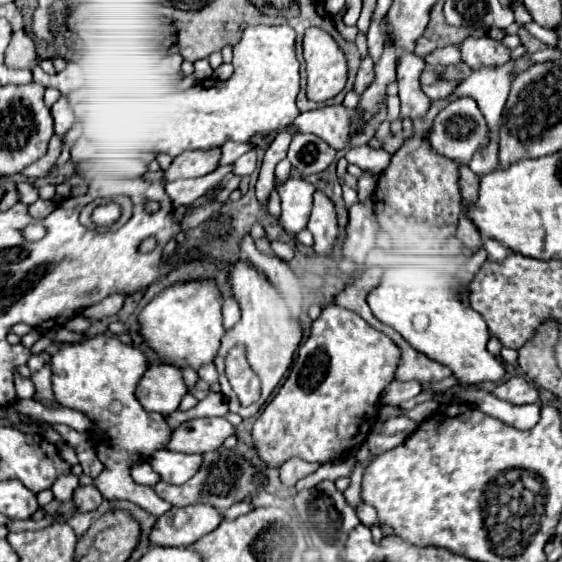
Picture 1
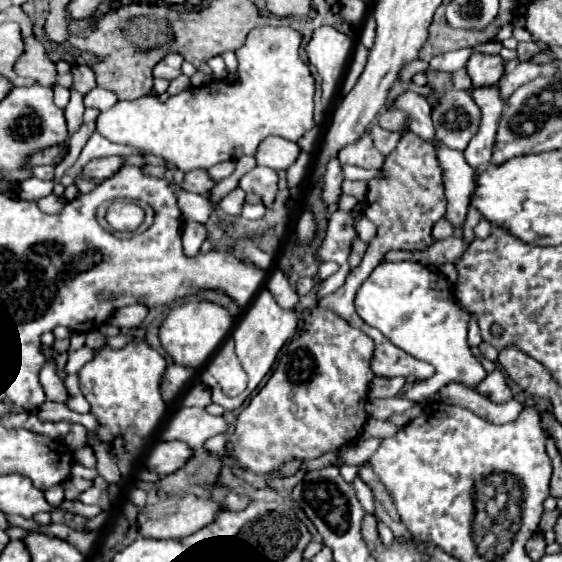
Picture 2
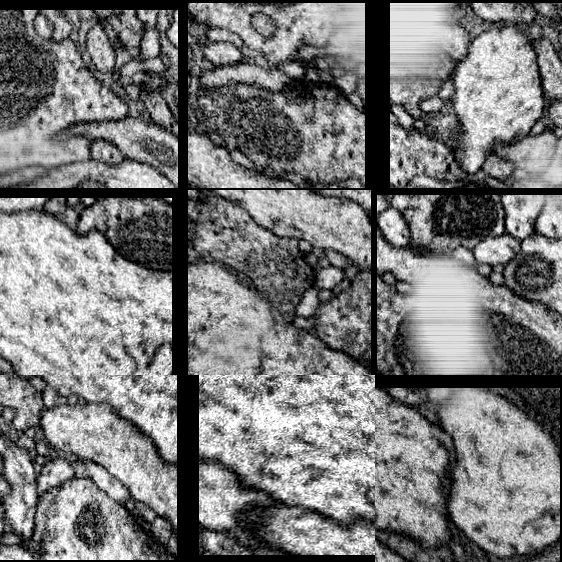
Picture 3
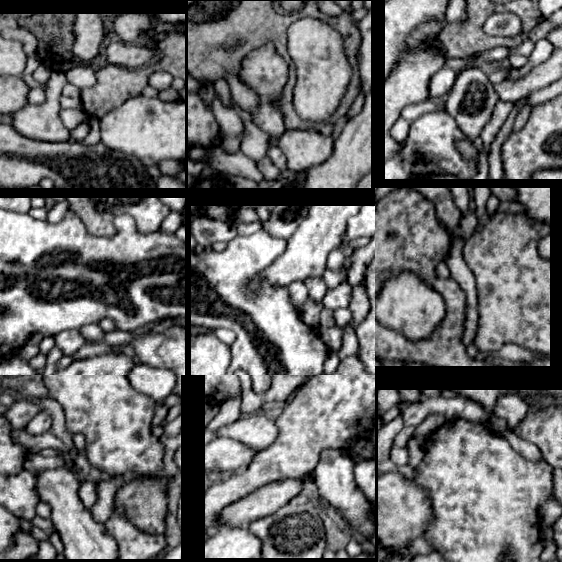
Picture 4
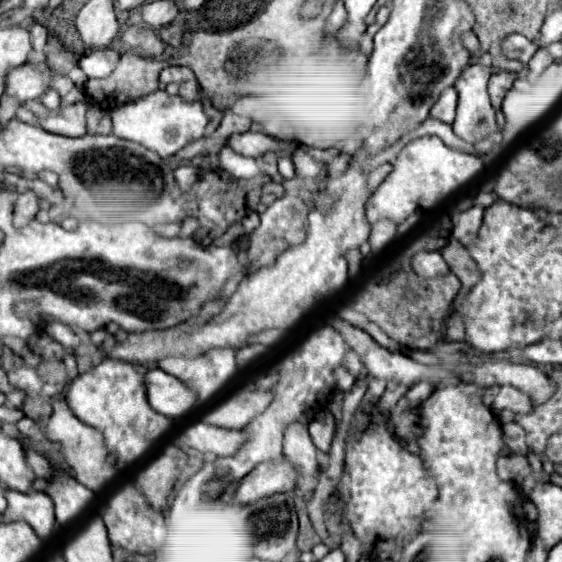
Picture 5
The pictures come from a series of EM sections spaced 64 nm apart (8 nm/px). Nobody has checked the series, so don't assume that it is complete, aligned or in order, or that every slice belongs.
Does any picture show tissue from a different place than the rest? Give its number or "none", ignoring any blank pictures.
3

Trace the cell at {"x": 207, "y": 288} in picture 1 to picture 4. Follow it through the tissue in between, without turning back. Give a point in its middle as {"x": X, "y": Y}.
{"x": 204, "y": 362}

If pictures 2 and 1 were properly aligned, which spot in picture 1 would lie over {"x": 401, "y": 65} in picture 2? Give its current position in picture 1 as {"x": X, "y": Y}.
{"x": 404, "y": 64}

